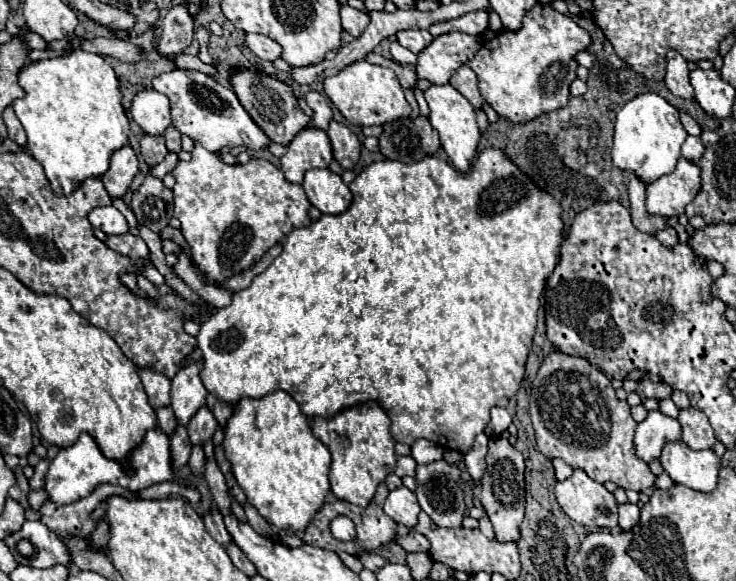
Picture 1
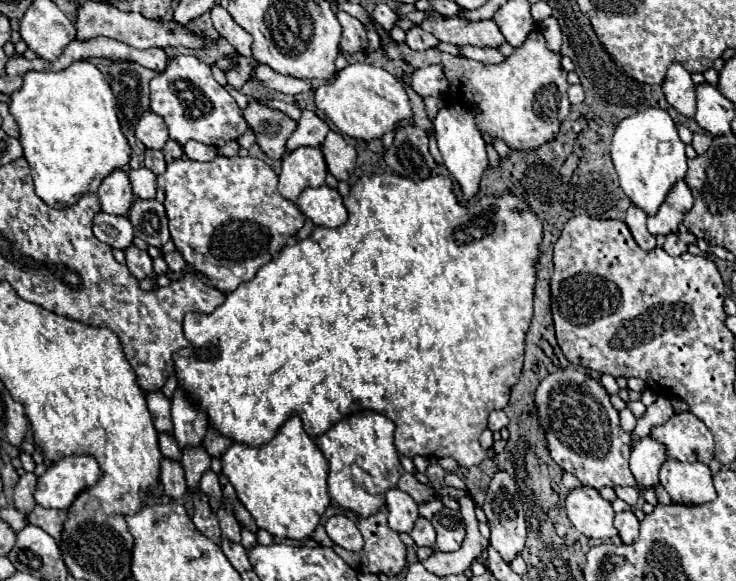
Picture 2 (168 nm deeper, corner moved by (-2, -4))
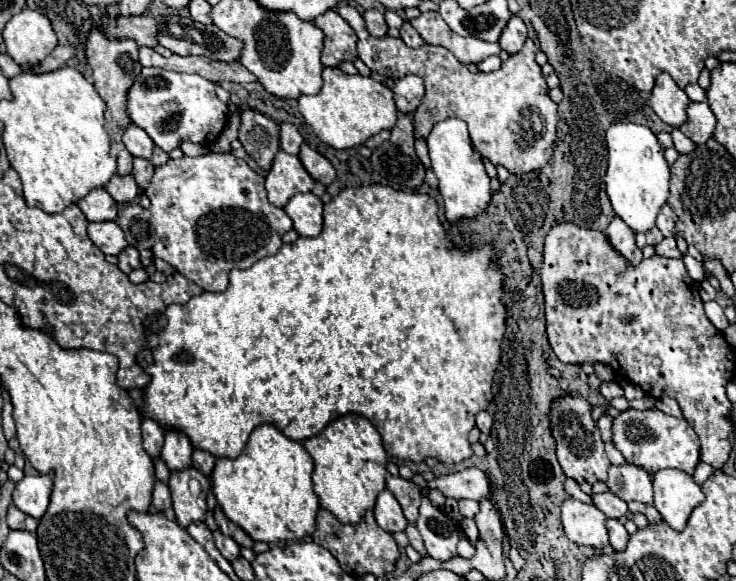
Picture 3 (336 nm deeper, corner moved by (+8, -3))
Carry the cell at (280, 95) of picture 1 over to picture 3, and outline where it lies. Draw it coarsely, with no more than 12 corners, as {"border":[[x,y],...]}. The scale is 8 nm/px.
{"border":[[252,109],[238,139],[266,171],[280,149],[280,127]]}

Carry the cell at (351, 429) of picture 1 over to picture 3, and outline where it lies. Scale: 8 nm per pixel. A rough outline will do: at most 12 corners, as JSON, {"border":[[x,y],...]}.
{"border":[[356,413],[302,445],[320,505],[358,523],[386,489],[378,429]]}

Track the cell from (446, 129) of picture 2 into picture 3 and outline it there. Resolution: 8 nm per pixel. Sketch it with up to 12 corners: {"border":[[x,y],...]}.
{"border":[[466,123],[432,127],[432,171],[446,219],[484,213],[492,193]]}

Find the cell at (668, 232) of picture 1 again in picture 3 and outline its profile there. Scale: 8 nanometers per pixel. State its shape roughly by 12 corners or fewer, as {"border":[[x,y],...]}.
{"border":[[666,237],[656,245],[662,257],[682,257],[674,237]]}

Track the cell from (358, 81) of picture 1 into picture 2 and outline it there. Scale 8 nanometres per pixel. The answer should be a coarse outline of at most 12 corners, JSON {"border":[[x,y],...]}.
{"border":[[350,64],[314,94],[316,108],[354,140],[410,120],[404,84]]}

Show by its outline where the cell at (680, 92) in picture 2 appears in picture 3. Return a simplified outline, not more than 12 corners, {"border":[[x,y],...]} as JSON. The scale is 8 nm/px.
{"border":[[662,71],[650,105],[664,123],[680,127],[690,99]]}

